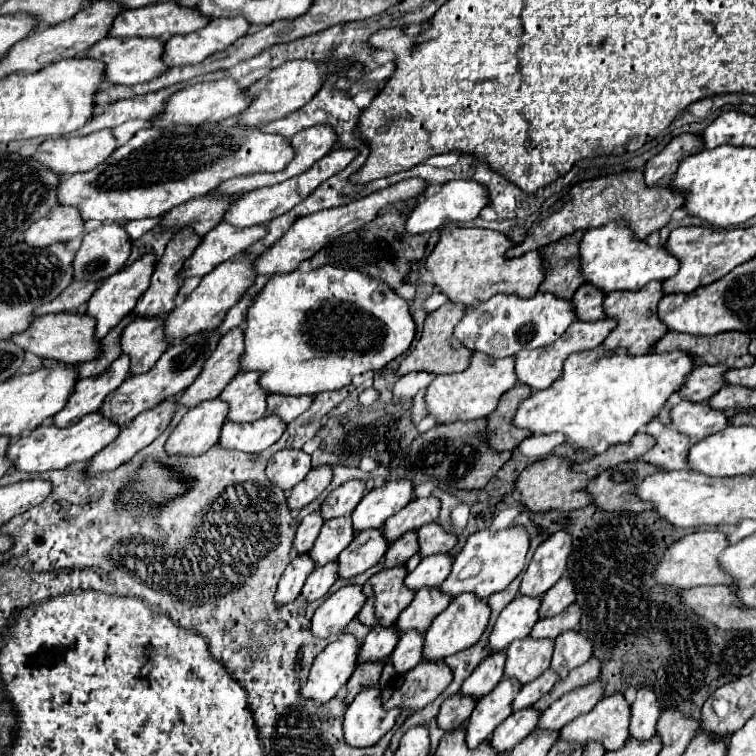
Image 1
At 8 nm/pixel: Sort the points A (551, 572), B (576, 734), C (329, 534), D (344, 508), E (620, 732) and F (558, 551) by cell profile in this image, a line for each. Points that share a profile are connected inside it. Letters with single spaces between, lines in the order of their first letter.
A F
B E
C
D

